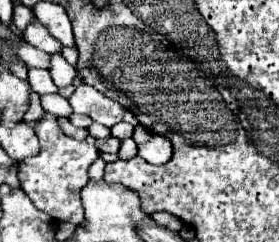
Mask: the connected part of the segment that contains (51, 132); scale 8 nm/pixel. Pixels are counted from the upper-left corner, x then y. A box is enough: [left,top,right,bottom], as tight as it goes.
[18,113,100,225]

